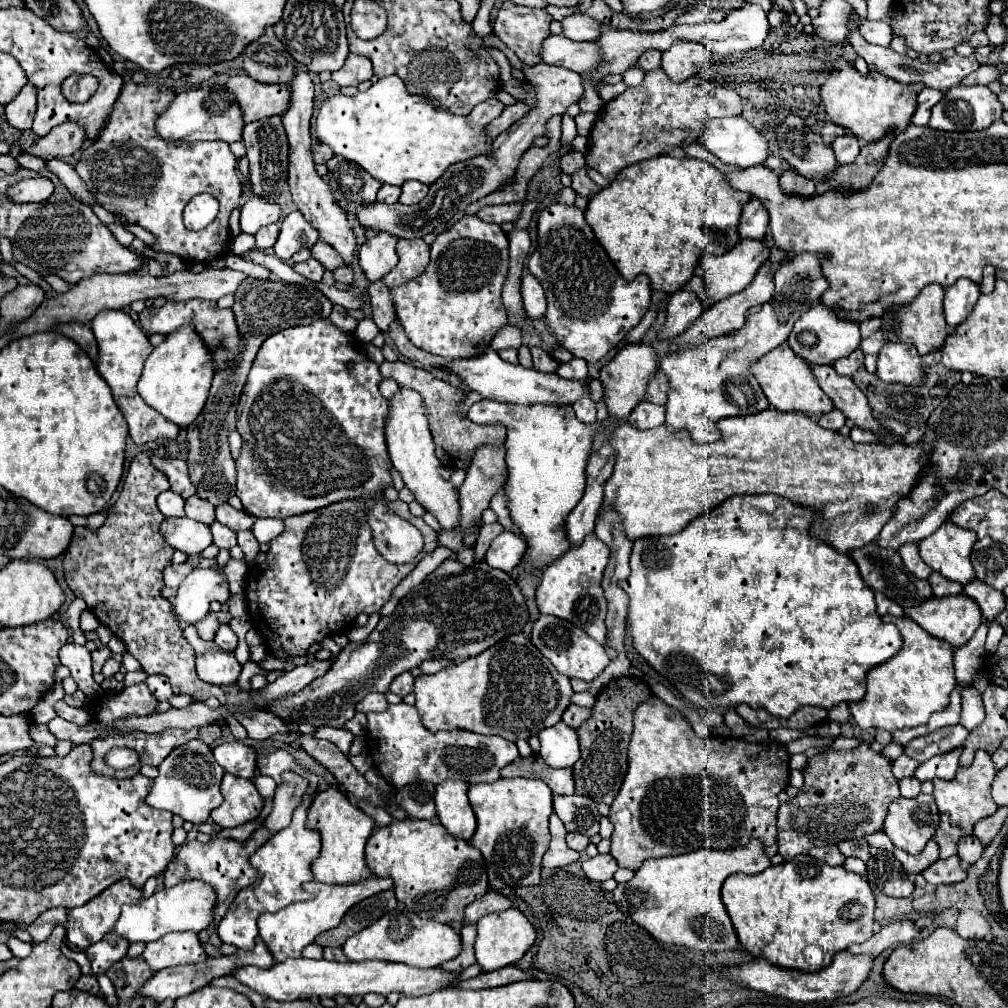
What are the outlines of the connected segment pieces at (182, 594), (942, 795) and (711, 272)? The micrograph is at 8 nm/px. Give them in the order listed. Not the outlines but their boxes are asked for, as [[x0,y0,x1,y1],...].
[[172,570,228,624],[934,750,998,858],[702,240,770,304]]

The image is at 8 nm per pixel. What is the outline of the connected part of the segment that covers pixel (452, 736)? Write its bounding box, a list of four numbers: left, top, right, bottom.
[368,702,518,788]

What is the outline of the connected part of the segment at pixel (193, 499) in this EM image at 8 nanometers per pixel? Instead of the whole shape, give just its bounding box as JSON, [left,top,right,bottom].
[186,496,216,524]

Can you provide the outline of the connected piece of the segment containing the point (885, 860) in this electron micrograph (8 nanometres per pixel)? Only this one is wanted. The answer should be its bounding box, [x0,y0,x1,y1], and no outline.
[868,846,914,898]

